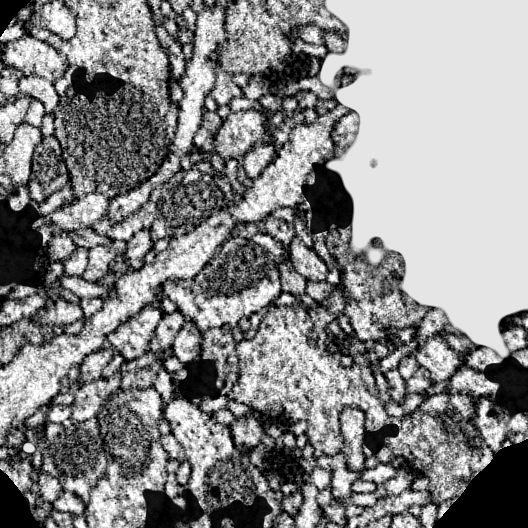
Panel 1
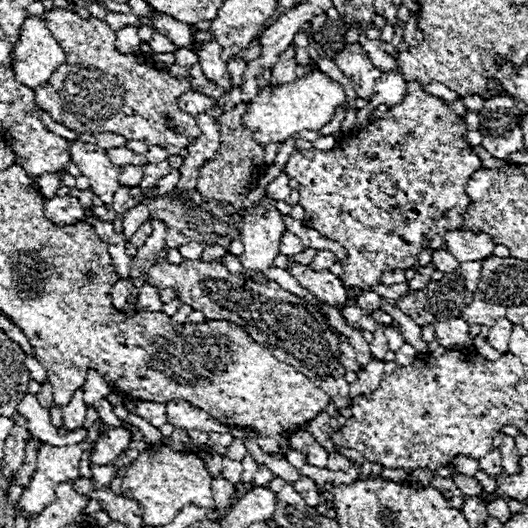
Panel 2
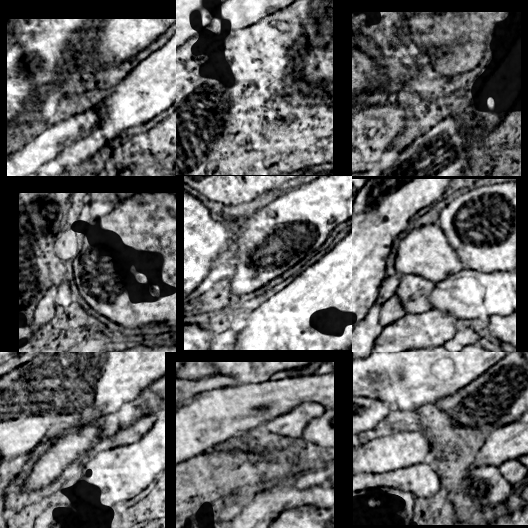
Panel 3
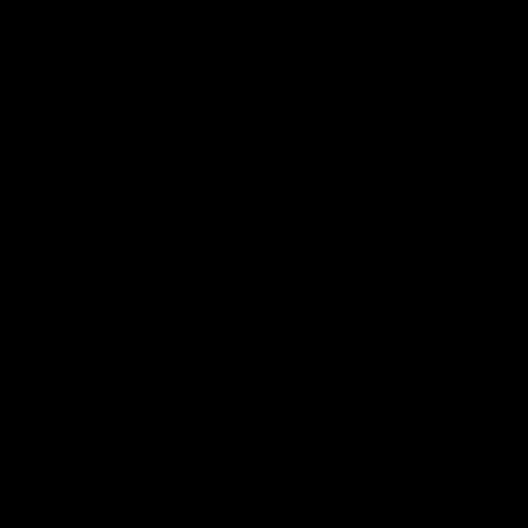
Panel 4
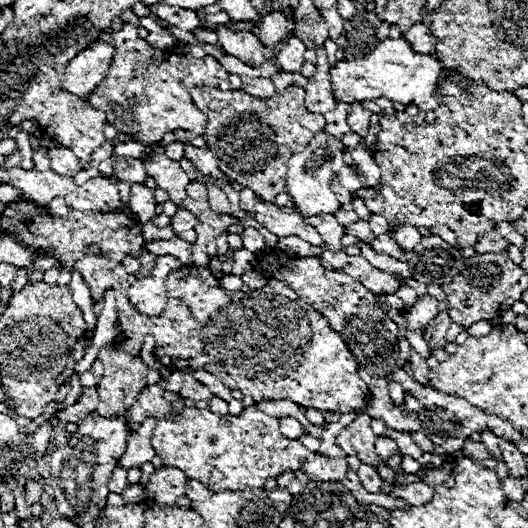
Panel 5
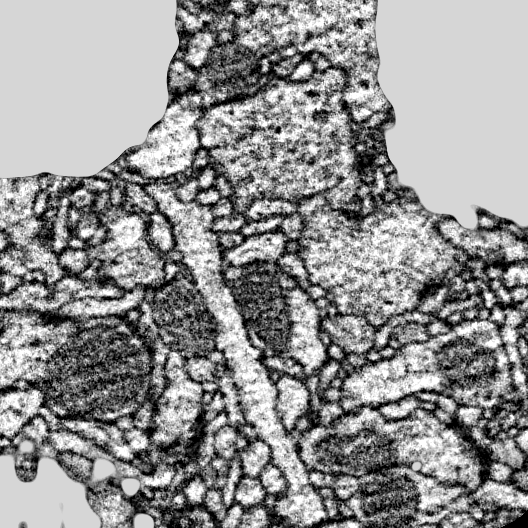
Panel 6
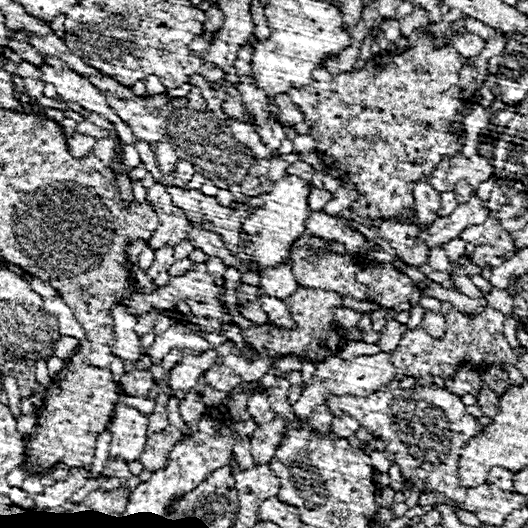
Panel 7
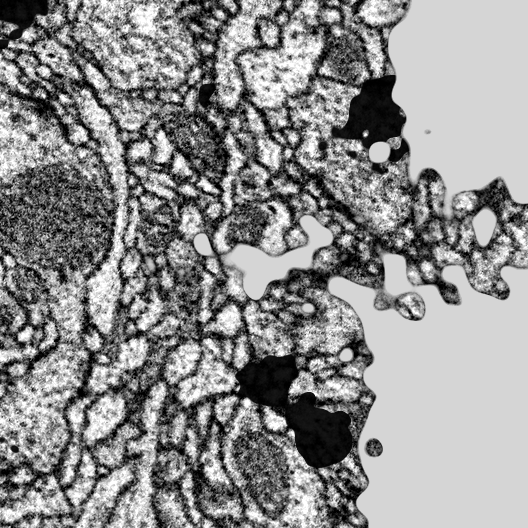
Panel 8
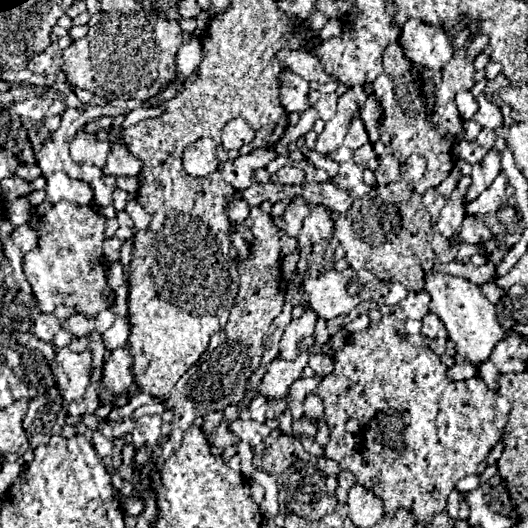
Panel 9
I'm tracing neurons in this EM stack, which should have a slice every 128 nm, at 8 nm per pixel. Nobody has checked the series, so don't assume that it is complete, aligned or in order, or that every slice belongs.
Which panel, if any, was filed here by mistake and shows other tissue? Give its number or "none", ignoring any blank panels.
3

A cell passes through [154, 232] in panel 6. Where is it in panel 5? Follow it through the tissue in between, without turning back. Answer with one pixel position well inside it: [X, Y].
[183, 221]

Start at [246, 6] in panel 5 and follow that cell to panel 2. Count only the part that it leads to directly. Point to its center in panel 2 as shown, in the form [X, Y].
[215, 68]

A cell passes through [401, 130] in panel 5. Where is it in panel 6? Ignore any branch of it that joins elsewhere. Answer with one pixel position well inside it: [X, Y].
[288, 140]

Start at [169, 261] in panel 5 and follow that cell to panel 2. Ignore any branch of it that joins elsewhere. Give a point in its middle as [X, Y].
[123, 290]

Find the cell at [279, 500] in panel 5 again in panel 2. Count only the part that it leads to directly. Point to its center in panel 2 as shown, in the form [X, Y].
[223, 493]

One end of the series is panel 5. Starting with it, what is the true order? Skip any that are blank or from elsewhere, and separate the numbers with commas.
5, 9, 2, 7, 8, 1, 6

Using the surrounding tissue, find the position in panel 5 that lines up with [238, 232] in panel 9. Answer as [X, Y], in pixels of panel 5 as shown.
[227, 282]

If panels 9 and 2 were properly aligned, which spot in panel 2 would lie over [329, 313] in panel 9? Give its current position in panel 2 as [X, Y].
[286, 232]

